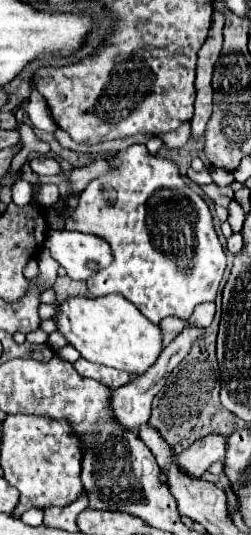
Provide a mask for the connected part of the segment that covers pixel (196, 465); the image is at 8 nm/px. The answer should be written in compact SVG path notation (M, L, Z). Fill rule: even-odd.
M210 432L208 436L196 440L186 452L178 454L176 462L184 472L192 476L202 476L214 462L224 460L224 454L226 454L226 436Z

